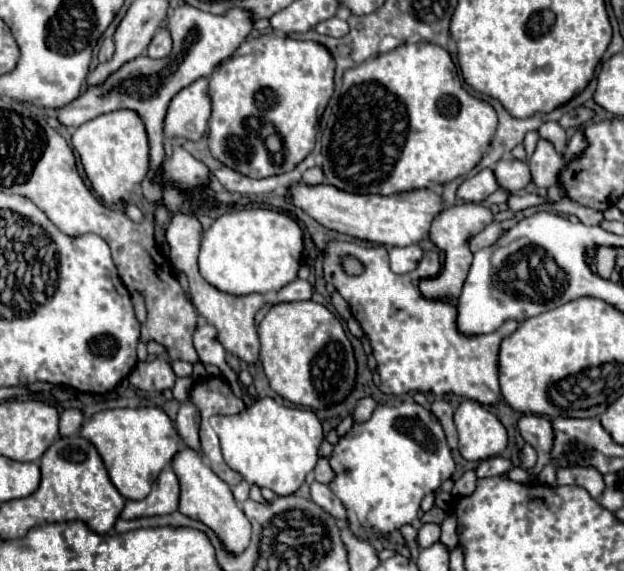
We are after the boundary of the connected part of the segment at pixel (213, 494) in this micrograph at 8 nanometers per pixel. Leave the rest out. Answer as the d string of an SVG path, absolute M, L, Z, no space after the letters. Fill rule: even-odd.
M184 449L180 451L174 461L172 461L172 469L180 479L180 513L196 519L200 523L204 523L206 527L210 527L216 537L224 543L224 549L232 555L240 555L240 551L244 551L244 547L248 547L250 543L250 535L252 535L252 525L246 519L244 511L236 505L230 487L218 479L210 467L204 465L204 459L200 453L192 451L192 449Z

